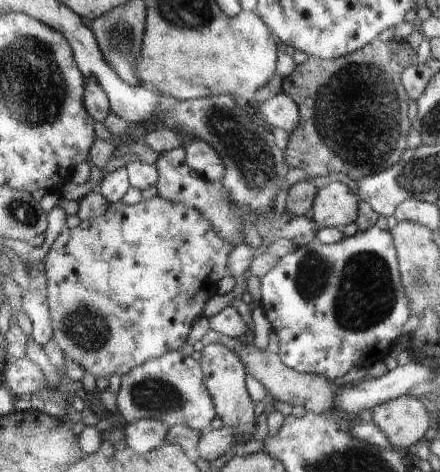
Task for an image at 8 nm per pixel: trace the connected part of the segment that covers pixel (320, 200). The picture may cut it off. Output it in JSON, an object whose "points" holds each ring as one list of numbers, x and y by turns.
{"points":[[329,182,318,190,313,204,313,221,318,229,337,227,343,229,356,222,357,196,343,182]]}

